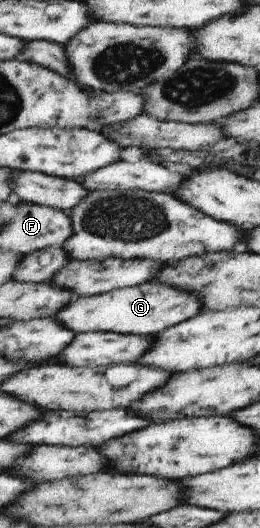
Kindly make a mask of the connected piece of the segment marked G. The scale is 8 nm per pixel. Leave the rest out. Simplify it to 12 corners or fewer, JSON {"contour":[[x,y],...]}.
{"contour":[[145,282],[77,296],[53,320],[71,333],[155,335],[199,299]]}

